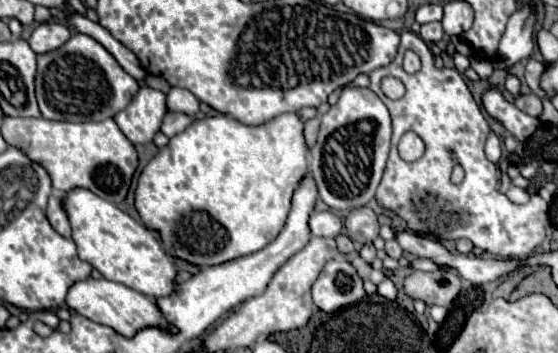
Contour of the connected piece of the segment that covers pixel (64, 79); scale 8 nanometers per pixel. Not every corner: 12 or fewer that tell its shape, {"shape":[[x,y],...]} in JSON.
{"shape":[[92,37],[38,55],[44,119],[104,121],[138,83]]}

